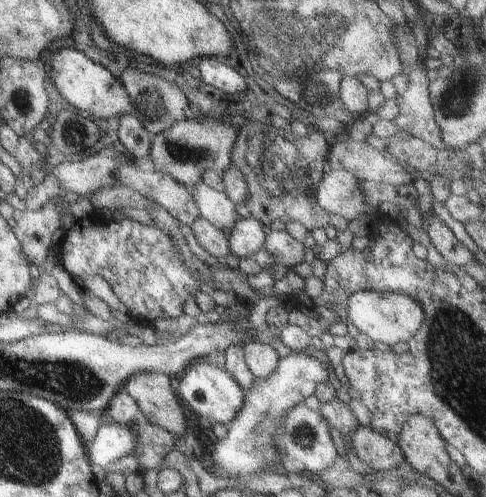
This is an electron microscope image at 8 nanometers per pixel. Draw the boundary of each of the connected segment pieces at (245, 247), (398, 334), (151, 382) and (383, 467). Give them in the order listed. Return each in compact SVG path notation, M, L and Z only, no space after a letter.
M251 214L239 217L232 226L227 240L230 253L237 257L253 257L262 249L264 242L264 226Z
M356 291L347 299L345 304L345 318L352 324L358 334L370 338L373 343L381 342L386 345L404 343L414 336L420 328L423 312L409 296L391 292Z
M136 372L122 383L120 390L131 396L149 423L171 432L174 438L183 437L184 415L165 374Z
M358 424L347 438L355 449L356 458L375 472L392 470L404 462L396 442L369 426Z

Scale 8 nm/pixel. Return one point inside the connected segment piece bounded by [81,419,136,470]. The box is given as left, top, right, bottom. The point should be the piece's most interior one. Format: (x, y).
(111, 441)

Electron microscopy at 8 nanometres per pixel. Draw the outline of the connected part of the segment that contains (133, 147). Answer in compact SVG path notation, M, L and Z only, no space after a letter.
M130 114L119 117L119 126L115 134L117 141L132 159L145 157L148 154L154 136Z

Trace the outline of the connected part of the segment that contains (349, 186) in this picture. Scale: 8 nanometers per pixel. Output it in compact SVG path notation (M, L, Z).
M329 167L318 181L314 198L325 213L333 213L348 220L372 213L361 199L355 176L342 169Z

